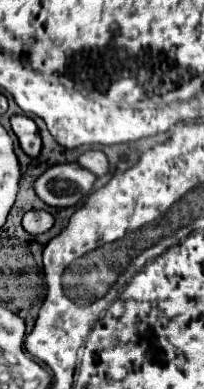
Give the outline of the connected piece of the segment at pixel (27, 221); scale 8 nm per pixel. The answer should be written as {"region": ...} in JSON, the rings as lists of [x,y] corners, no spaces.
{"region":[[[28,211],[22,219],[22,227],[32,233],[32,235],[38,235],[38,233],[44,233],[48,231],[50,227],[54,225],[54,217],[48,213],[48,211]]]}

